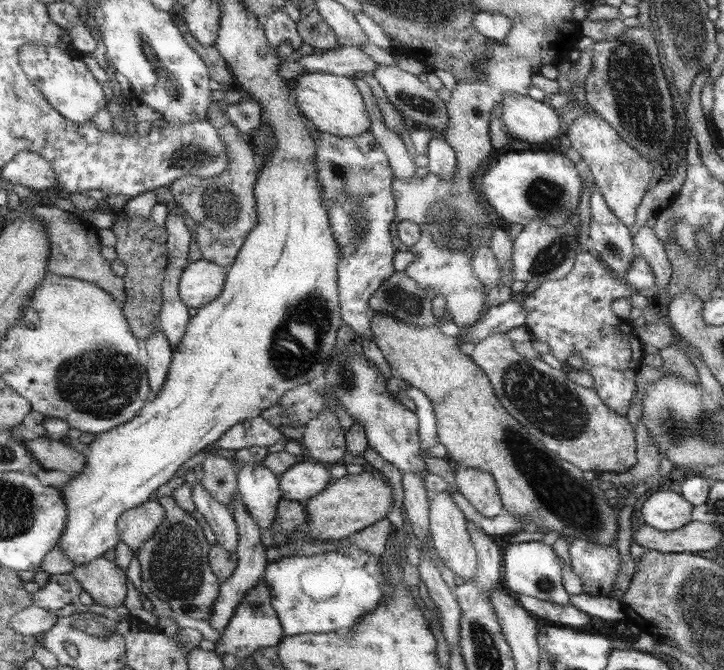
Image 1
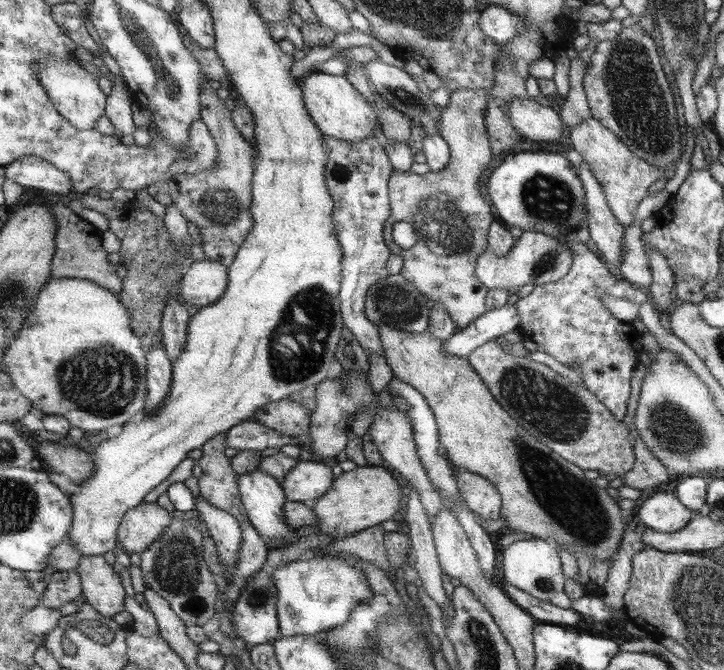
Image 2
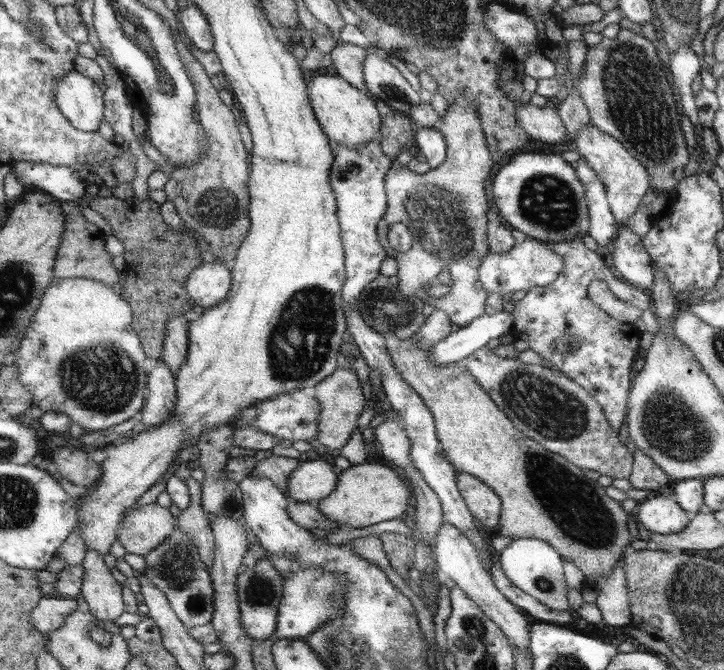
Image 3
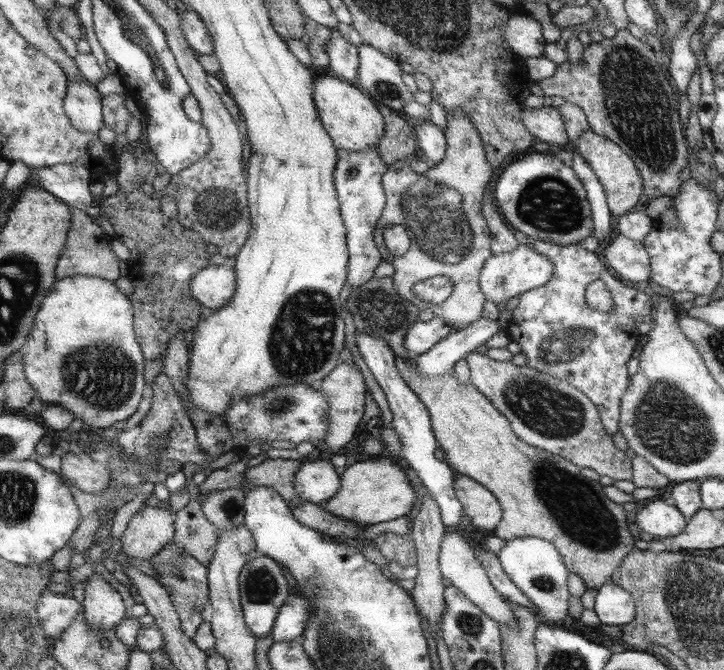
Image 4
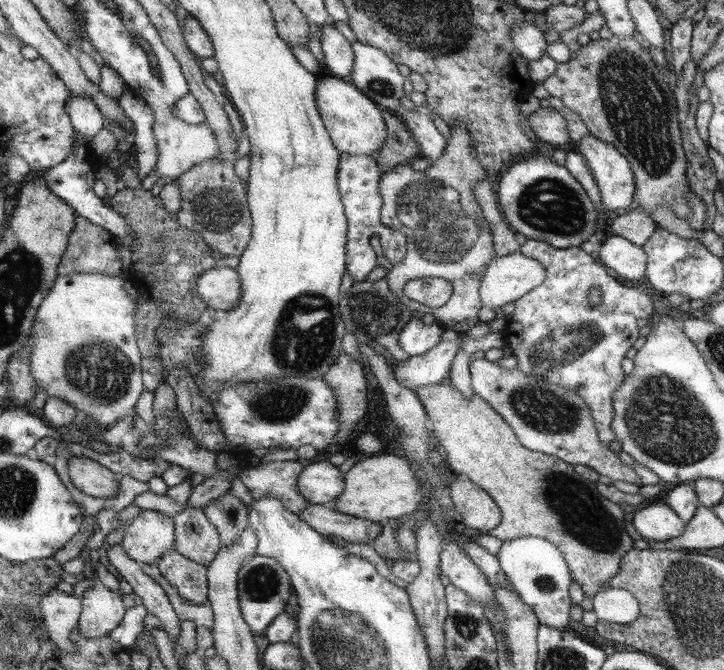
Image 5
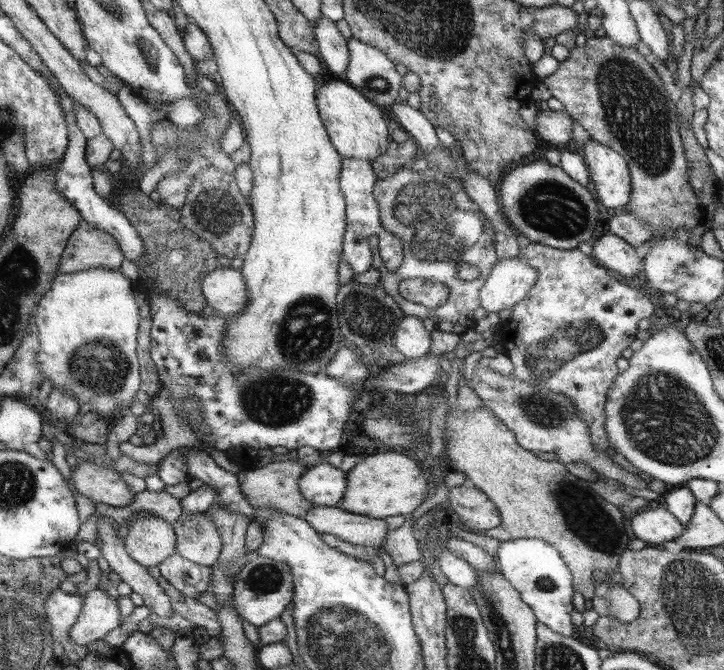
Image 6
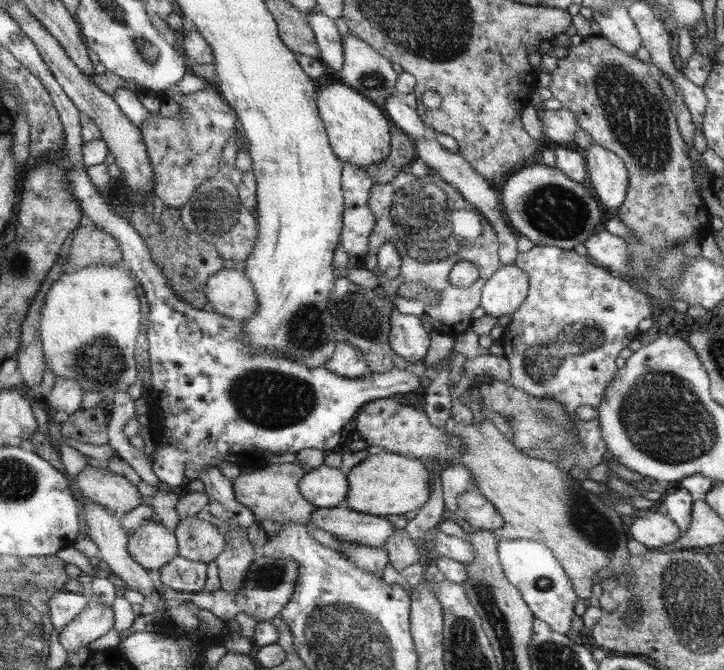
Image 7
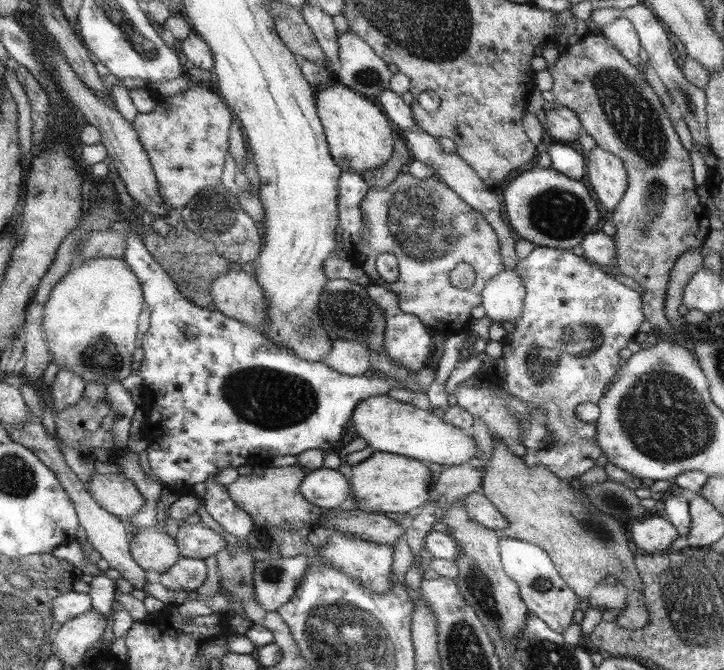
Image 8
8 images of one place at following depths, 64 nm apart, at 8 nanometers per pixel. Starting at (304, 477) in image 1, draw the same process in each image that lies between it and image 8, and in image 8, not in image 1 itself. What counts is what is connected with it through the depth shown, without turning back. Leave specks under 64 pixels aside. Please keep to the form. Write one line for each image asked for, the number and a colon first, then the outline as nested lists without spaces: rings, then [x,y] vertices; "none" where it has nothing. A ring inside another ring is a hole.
2: [[[305,456],[297,462],[295,470],[291,470],[291,474],[287,474],[287,478],[283,478],[281,488],[289,502],[309,504],[309,502],[325,496],[333,484],[335,484],[333,474],[329,472],[327,464],[315,462]]]
3: [[[307,456],[299,460],[299,468],[291,478],[287,478],[287,492],[291,502],[315,504],[335,492],[335,474],[331,472],[333,464],[327,464],[319,456]]]
4: [[[311,460],[311,462],[301,462],[299,466],[299,474],[295,474],[295,496],[299,496],[299,500],[303,504],[323,504],[329,498],[333,498],[335,494],[339,494],[339,484],[341,484],[341,476],[337,476],[337,472],[333,470],[331,462],[323,462],[323,460]]]
5: [[[311,462],[299,472],[297,490],[299,496],[307,498],[309,504],[315,506],[329,506],[333,504],[339,494],[343,494],[341,472],[331,466],[331,462]]]
6: [[[317,464],[303,472],[299,478],[299,492],[315,506],[337,506],[345,490],[345,472],[331,464]]]
7: [[[321,464],[303,476],[299,492],[317,508],[337,508],[337,504],[345,498],[347,486],[349,482],[345,482],[343,472]]]
8: [[[319,468],[307,472],[301,484],[301,494],[307,502],[319,508],[339,508],[339,504],[347,498],[351,484],[347,484],[345,476],[331,468]]]

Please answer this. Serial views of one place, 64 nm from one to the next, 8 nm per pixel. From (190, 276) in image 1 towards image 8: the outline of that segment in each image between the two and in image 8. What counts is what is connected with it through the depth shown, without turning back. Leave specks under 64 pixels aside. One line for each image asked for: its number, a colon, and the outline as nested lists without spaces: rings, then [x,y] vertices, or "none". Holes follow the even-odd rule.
2: [[[211,260],[189,262],[179,280],[179,298],[195,308],[217,302],[227,290],[227,266]]]
3: [[[203,262],[197,268],[193,268],[185,280],[185,294],[193,300],[193,306],[209,308],[209,306],[219,306],[231,290],[231,266],[229,264],[219,264],[219,262]]]
4: [[[209,264],[193,274],[189,290],[201,306],[207,306],[211,310],[223,308],[235,294],[235,272],[227,264]]]
5: [[[211,268],[195,282],[197,296],[215,312],[231,310],[241,298],[241,282],[235,268]]]
6: [[[217,266],[217,270],[203,276],[201,294],[207,306],[225,314],[225,320],[233,320],[233,316],[243,312],[249,302],[245,278],[239,270],[233,270],[231,266],[229,268]]]
7: [[[223,268],[205,280],[205,296],[213,312],[235,322],[251,318],[257,310],[255,288],[247,274],[239,270]]]
8: [[[229,268],[217,276],[209,286],[213,310],[233,318],[249,328],[255,328],[265,320],[267,300],[255,278],[239,268]]]

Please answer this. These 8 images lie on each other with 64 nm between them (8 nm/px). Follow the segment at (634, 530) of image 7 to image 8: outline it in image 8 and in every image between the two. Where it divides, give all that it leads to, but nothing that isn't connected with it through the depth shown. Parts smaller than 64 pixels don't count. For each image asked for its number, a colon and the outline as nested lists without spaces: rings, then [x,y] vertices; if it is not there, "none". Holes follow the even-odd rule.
8: [[[649,514],[649,518],[641,518],[631,524],[629,536],[635,546],[645,550],[645,554],[657,554],[669,552],[669,544],[679,538],[679,532],[669,520]]]

